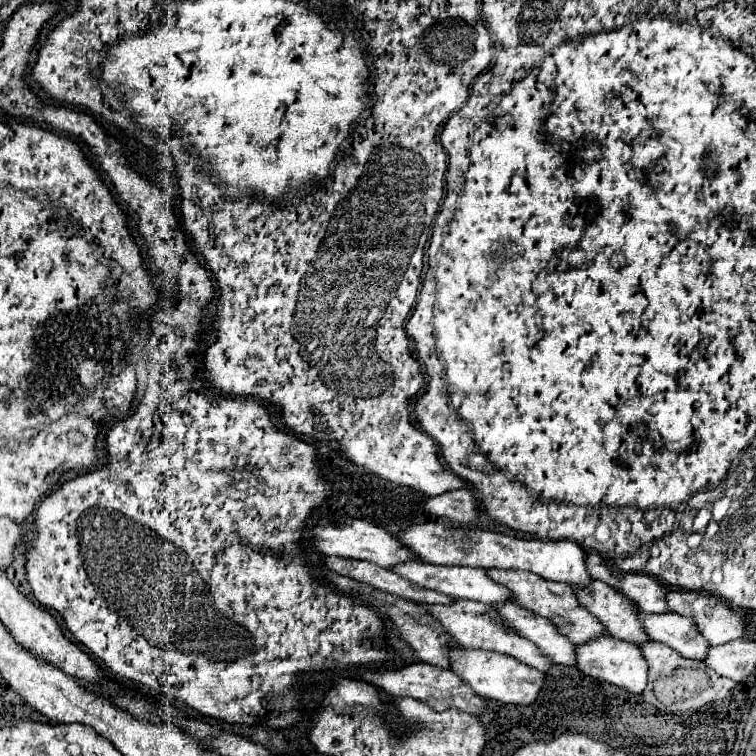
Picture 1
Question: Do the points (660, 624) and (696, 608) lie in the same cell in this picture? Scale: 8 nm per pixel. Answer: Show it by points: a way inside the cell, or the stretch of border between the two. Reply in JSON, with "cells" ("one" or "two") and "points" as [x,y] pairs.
{"cells":"two","points":[[671,612],[677,613],[679,616],[689,617],[691,618],[691,620],[694,620],[695,624],[697,625],[698,631],[710,642],[711,646]]}

